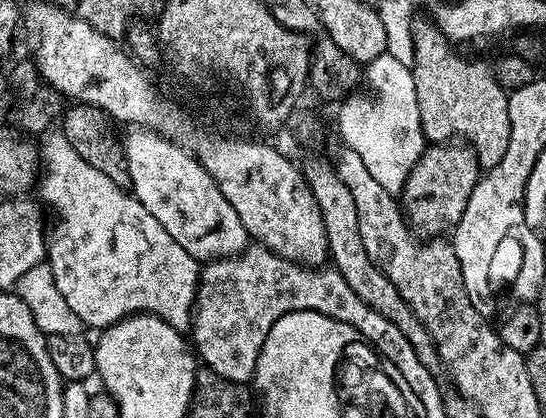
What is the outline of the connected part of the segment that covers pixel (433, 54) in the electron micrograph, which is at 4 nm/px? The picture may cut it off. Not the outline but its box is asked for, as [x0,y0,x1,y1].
[408,17,510,167]

